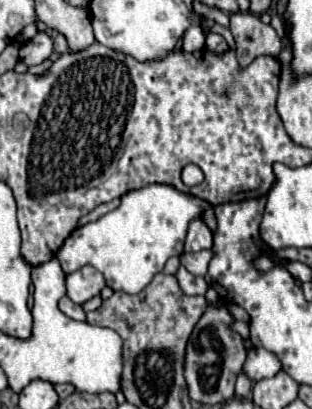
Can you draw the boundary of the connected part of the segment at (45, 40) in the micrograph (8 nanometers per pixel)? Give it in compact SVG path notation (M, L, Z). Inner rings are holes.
M39 31L33 39L25 41L19 49L19 57L25 65L37 65L43 63L45 59L49 59L53 53L53 41L49 35L45 35L43 31Z

